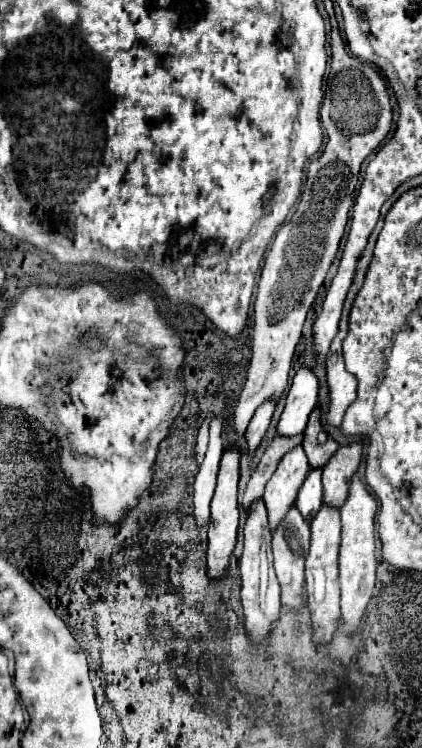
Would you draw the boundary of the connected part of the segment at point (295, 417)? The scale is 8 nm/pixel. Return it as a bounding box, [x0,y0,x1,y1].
[277,366,319,436]

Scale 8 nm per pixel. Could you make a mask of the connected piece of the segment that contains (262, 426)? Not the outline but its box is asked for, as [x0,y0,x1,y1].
[247,402,275,454]

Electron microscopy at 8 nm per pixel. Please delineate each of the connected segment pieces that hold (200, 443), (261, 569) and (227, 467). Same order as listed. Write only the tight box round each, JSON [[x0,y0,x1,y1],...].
[[197,420,209,464],[239,500,281,640],[207,446,241,578]]

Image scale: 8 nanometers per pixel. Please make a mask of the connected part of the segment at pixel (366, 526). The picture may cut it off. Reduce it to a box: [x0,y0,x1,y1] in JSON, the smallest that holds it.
[339,474,377,634]

